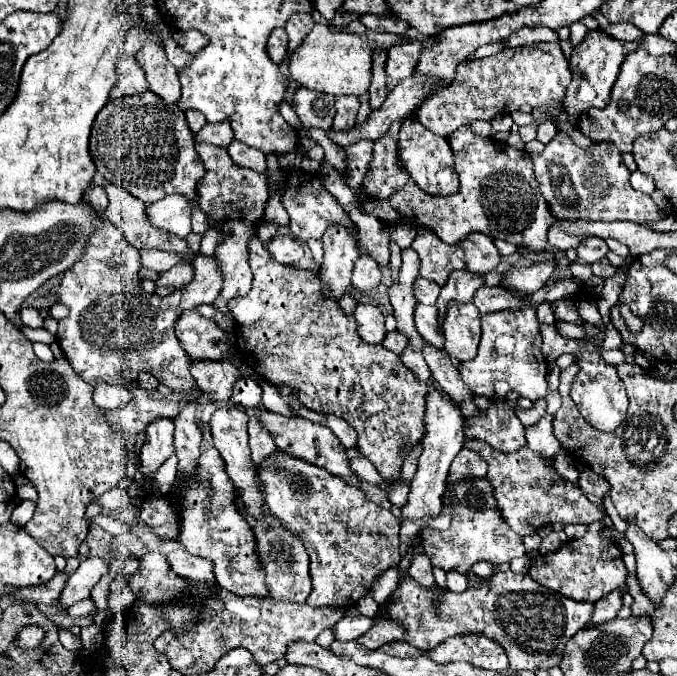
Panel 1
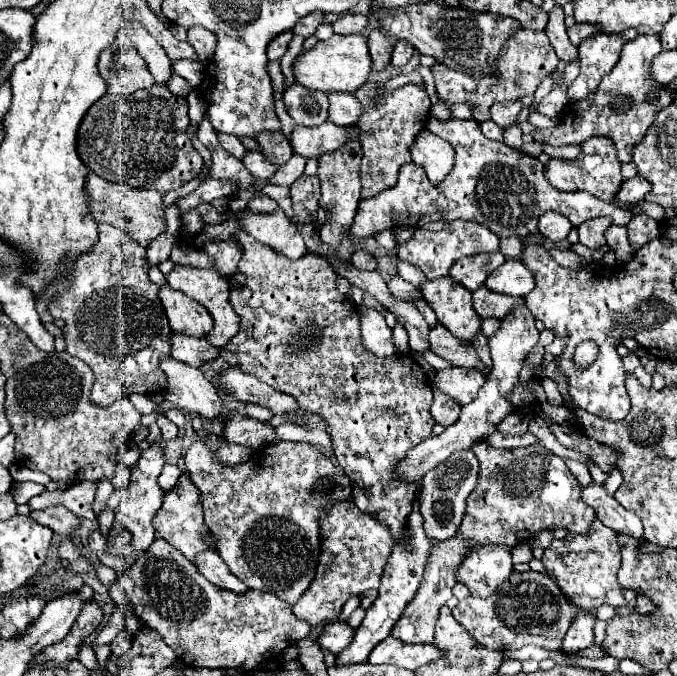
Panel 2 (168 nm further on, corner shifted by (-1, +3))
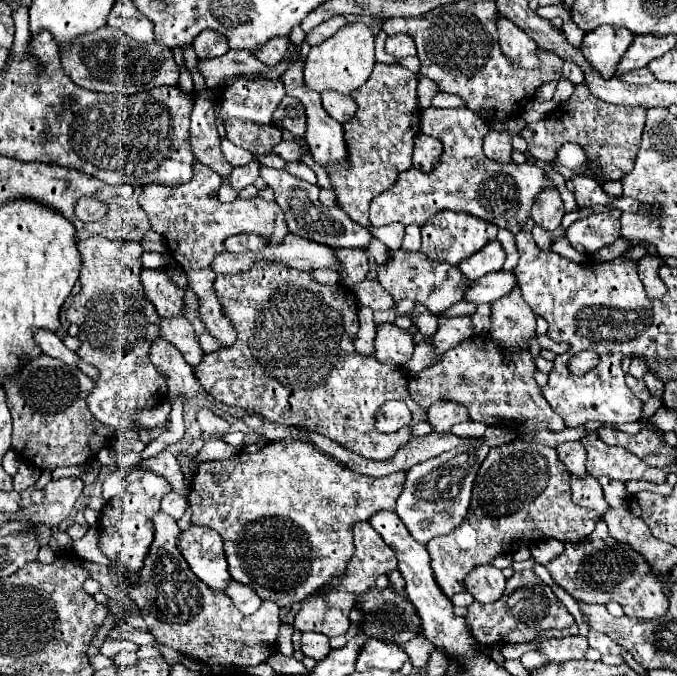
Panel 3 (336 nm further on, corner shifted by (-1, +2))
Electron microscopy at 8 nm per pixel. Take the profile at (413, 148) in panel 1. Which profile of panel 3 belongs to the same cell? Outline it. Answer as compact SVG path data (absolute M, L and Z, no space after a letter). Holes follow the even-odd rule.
M418 133L416 135L416 141L414 141L414 153L412 153L412 161L414 161L414 167L428 173L432 171L432 167L438 163L440 159L440 153L442 153L442 145L438 139L434 137L428 137L424 133Z

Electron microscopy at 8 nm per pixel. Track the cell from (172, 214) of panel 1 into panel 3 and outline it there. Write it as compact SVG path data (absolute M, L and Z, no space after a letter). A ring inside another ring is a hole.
M252 159L248 165L244 167L234 167L232 169L232 175L230 175L230 183L232 183L232 189L240 191L248 185L252 185L260 175L260 163L256 159Z

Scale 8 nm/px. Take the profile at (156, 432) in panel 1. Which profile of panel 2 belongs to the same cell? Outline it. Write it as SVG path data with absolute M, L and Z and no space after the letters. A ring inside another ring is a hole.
M154 444L150 446L148 450L144 450L140 454L140 460L132 466L132 478L130 478L130 484L128 484L128 498L114 510L114 528L116 530L122 530L122 528L128 528L132 532L132 548L142 554L148 550L148 546L154 542L154 528L152 528L152 518L156 516L158 508L162 506L162 496L164 496L164 490L158 486L158 476L164 468L164 450Z

